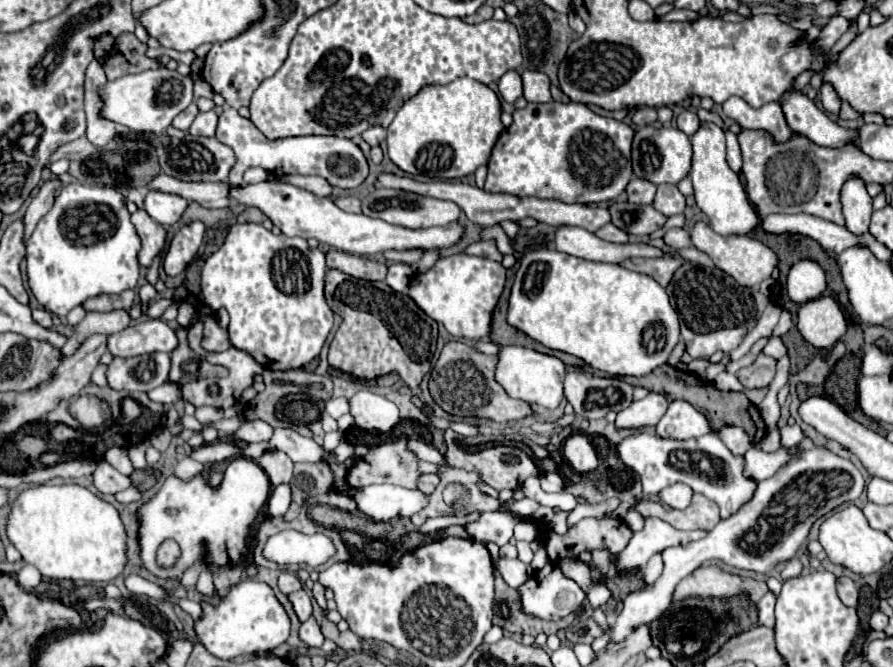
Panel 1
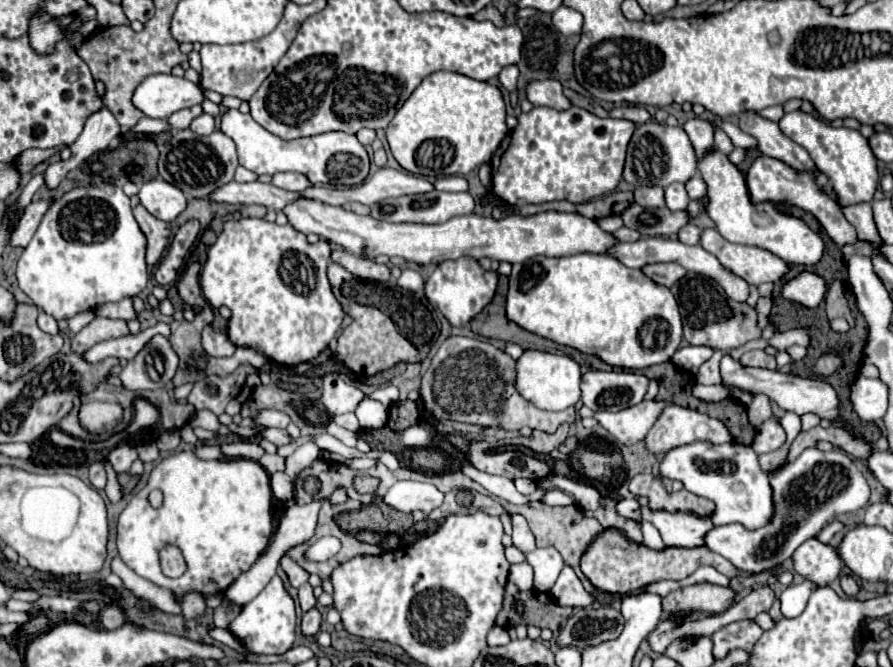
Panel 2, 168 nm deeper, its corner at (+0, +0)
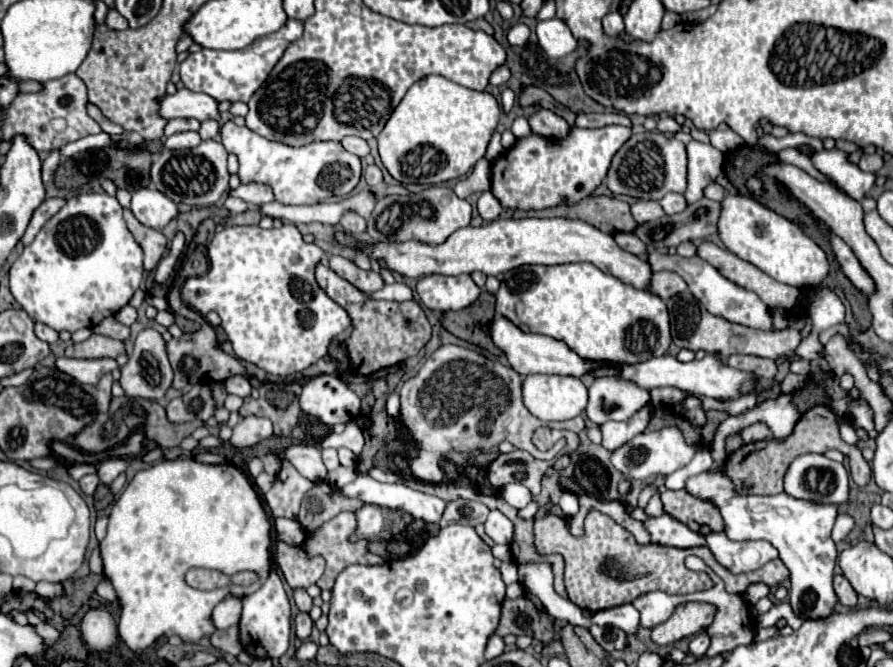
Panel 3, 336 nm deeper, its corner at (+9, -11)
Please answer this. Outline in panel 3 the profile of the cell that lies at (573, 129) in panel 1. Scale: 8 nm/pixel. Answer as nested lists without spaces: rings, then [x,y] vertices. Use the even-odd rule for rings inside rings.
[[[608,125],[608,127],[600,127],[600,129],[572,127],[566,137],[554,137],[554,139],[530,133],[530,135],[522,137],[520,141],[516,141],[510,149],[506,149],[504,155],[500,155],[498,159],[494,159],[490,163],[492,195],[500,201],[500,205],[504,209],[530,211],[530,209],[548,209],[548,207],[556,207],[556,205],[576,205],[584,197],[592,195],[592,191],[604,181],[604,177],[610,169],[612,157],[628,141],[630,133],[632,131],[628,127],[620,127],[620,125]]]

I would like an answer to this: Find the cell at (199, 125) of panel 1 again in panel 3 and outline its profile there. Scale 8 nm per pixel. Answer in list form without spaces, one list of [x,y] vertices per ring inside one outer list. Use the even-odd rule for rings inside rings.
[[[184,131],[184,133],[178,133],[178,135],[172,135],[164,141],[164,145],[168,149],[190,149],[190,147],[198,147],[200,143],[200,135],[196,131]]]

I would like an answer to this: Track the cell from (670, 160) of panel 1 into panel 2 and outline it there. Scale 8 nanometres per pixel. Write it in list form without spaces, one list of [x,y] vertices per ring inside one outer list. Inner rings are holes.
[[[645,122],[635,128],[627,148],[623,180],[633,186],[669,186],[673,182],[687,182],[697,174],[697,156],[687,132],[681,126],[667,126],[659,122]]]

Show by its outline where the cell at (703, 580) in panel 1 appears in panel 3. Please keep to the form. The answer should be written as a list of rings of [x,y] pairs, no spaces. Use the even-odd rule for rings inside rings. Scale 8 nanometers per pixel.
[[[684,603],[674,609],[668,621],[652,627],[652,641],[658,645],[672,645],[682,637],[690,637],[704,631],[716,615],[716,607],[710,603]]]

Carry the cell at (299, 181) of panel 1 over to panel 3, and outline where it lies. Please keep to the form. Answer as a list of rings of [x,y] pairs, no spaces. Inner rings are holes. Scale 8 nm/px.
[[[250,183],[250,185],[240,185],[238,189],[230,191],[230,195],[244,199],[246,203],[250,203],[252,207],[262,205],[262,203],[270,203],[274,201],[274,191],[268,185],[260,185],[260,183]]]

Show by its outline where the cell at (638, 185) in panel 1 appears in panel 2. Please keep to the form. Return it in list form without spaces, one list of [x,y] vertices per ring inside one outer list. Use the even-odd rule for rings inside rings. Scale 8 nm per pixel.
[[[641,186],[641,188],[635,188],[635,202],[643,204],[645,208],[663,208],[665,206],[663,188],[661,186]]]

